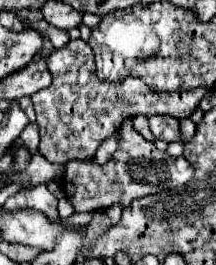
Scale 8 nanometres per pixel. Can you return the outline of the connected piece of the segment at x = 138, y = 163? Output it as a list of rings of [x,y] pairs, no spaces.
[[[125,119],[122,122],[118,148],[104,165],[98,167],[88,161],[84,163],[72,161],[66,165],[64,193],[76,213],[108,209],[116,201],[120,201],[122,207],[128,207],[130,199],[162,193],[162,191],[180,187],[192,179],[194,169],[184,157],[178,157],[174,161],[164,161],[170,158],[166,151],[159,151],[153,143],[144,139],[140,133],[136,133],[132,124],[126,123],[132,123],[131,119]]]

